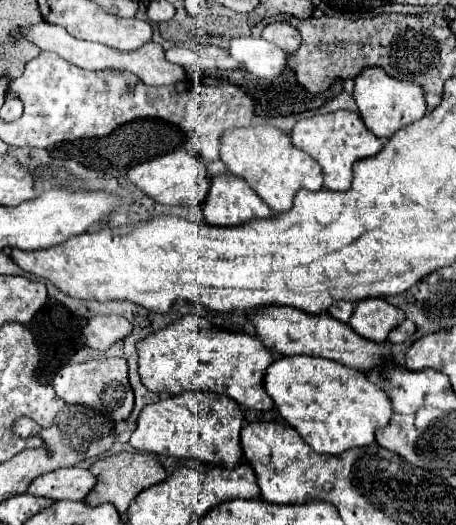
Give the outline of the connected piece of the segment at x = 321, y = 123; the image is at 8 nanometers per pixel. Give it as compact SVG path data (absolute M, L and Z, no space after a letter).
M338 110L332 114L318 114L306 120L300 120L292 130L292 144L306 154L310 154L324 170L324 188L328 190L350 190L352 186L352 164L360 158L374 156L382 142L366 130L360 114L350 110Z

